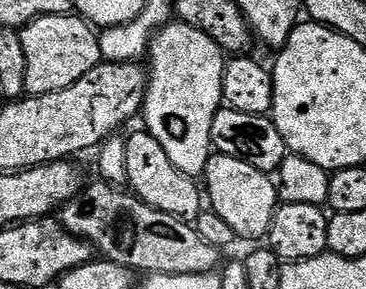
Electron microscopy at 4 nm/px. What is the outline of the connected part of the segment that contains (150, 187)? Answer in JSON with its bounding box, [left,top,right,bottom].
[125,128,205,223]

